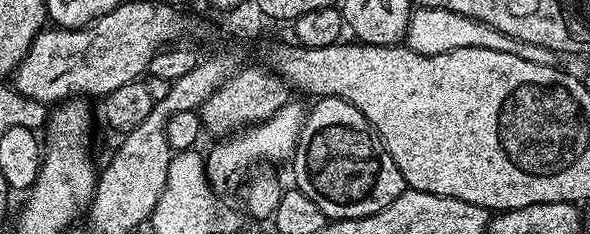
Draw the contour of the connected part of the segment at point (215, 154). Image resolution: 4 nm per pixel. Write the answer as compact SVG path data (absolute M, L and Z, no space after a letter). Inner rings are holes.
M292 99L270 119L257 125L249 125L238 133L217 140L220 142L204 157L204 170L208 172L209 184L216 191L232 189L247 175L248 169L254 168L259 161L291 162L292 155L296 151L300 129L304 126L305 116L305 106L300 106L296 99Z

